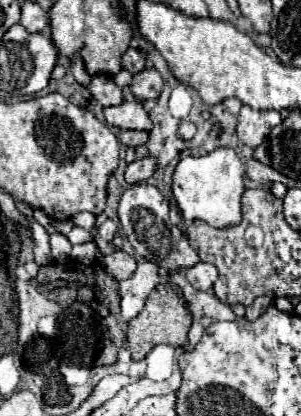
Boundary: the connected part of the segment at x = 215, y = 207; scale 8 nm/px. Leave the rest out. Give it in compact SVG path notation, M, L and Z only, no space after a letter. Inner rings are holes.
M217 148L199 158L183 158L175 168L171 192L185 220L205 220L213 228L231 228L241 222L245 178L245 162L237 156L237 152L233 148Z

